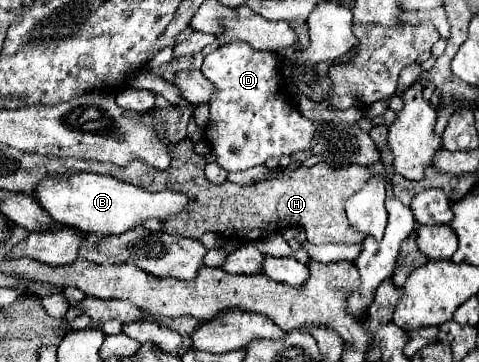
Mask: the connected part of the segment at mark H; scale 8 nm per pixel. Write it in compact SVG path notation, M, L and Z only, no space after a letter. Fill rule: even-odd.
M183 139L181 143L169 147L171 165L161 171L143 161L131 161L127 167L109 165L109 175L143 187L147 191L181 191L187 193L191 199L189 211L185 217L177 217L177 223L163 227L167 233L199 239L203 233L223 233L231 235L239 241L257 241L259 237L285 229L289 225L301 225L307 231L307 241L313 245L323 243L359 243L363 235L349 225L345 215L345 201L363 189L363 185L375 175L371 167L363 165L349 165L349 167L331 167L327 163L317 163L313 167L297 167L297 169L283 169L277 167L271 171L267 179L261 179L251 185L233 185L229 181L221 185L213 185L205 177L207 159L197 155L193 149L191 139Z

